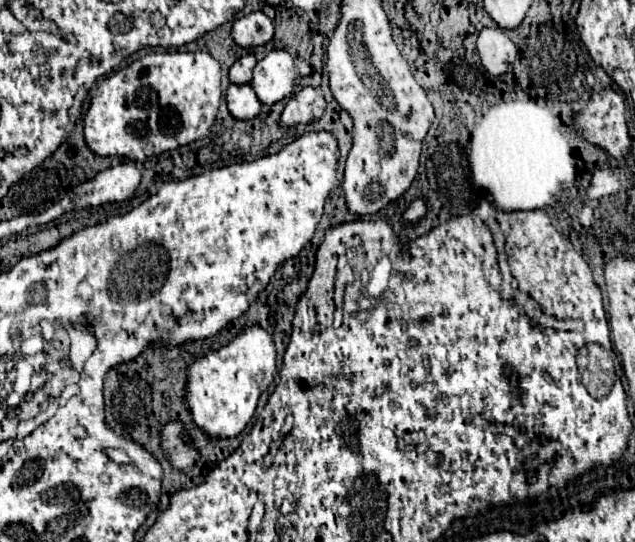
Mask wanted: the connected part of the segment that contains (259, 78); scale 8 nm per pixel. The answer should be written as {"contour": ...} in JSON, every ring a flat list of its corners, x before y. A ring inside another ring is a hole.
{"contour":[[285,49,269,51,257,61,251,87,265,105,273,105,291,95,295,85,295,63]]}

